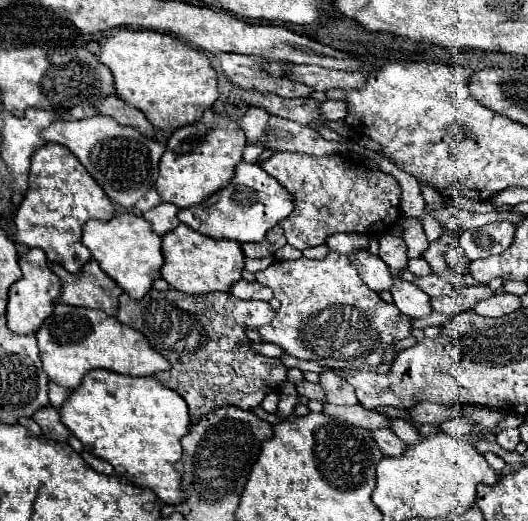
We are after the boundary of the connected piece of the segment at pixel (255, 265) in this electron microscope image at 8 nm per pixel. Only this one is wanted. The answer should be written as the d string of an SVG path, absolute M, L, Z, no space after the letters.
M267 257L262 259L245 259L244 269L251 272L256 273L257 271L264 270L266 267L271 265L274 262L273 257Z

